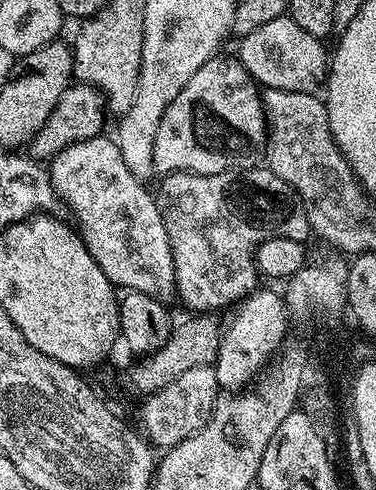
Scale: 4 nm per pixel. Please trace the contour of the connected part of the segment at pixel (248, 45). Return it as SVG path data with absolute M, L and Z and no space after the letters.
M289 16L270 20L262 24L262 28L254 28L254 32L243 35L239 41L240 63L261 87L310 94L325 85L330 69L330 54L327 49L324 51L325 43L300 28Z

